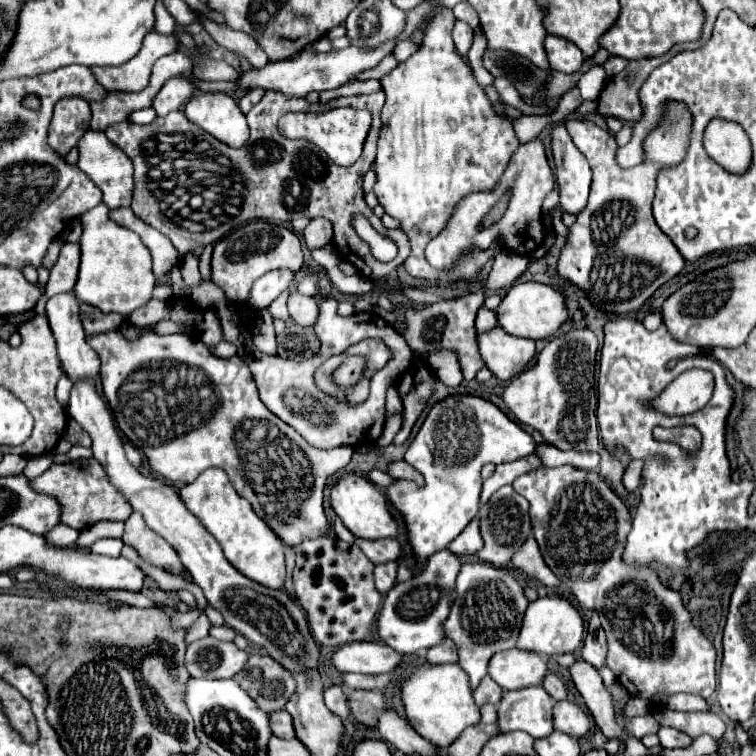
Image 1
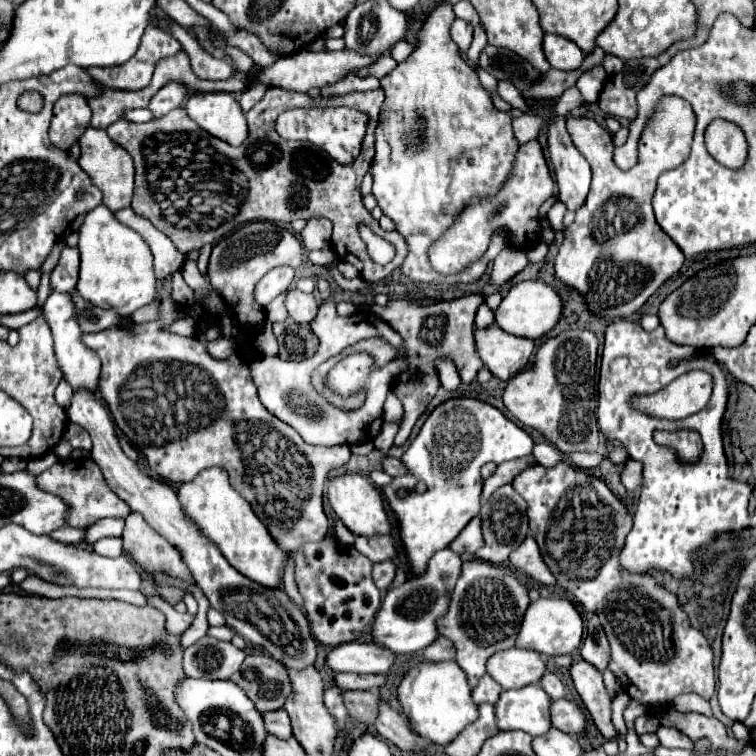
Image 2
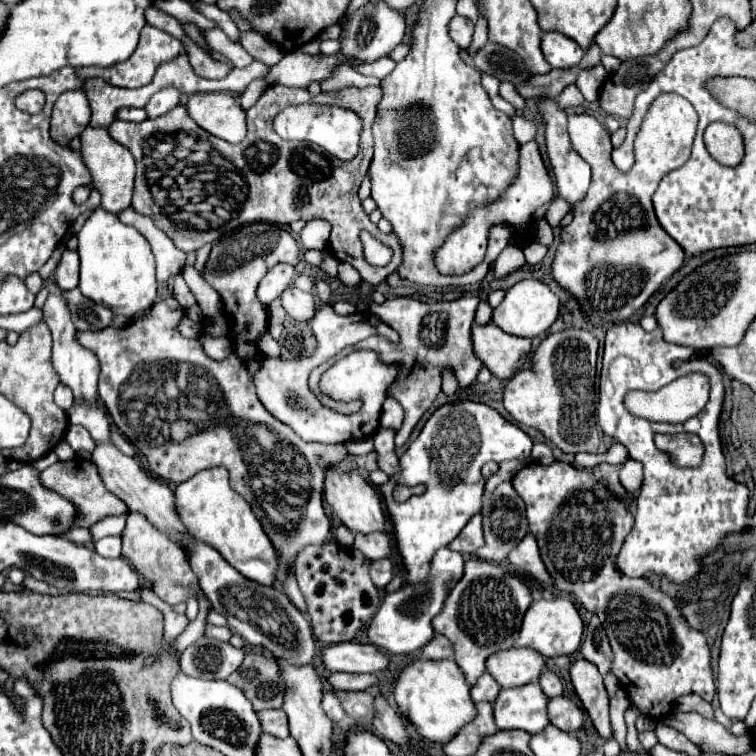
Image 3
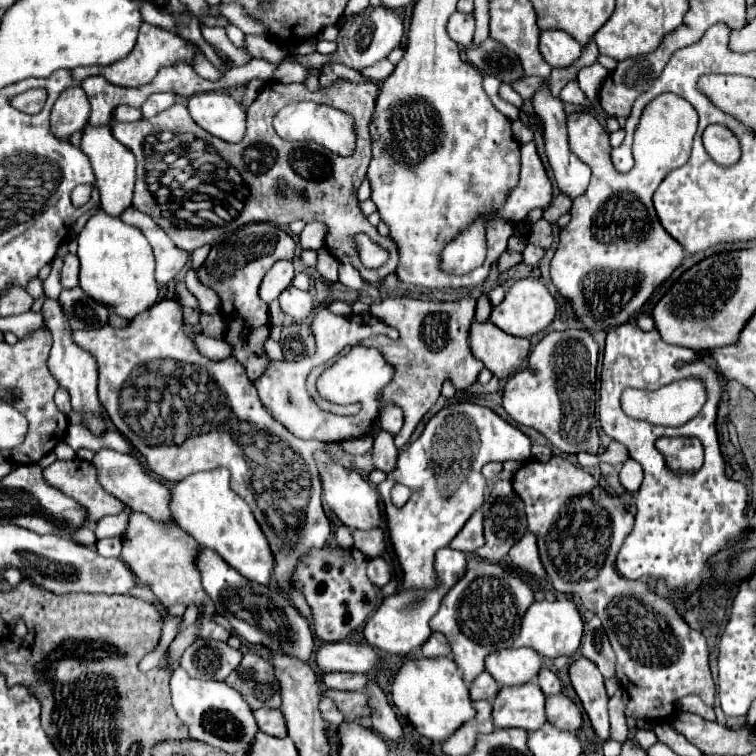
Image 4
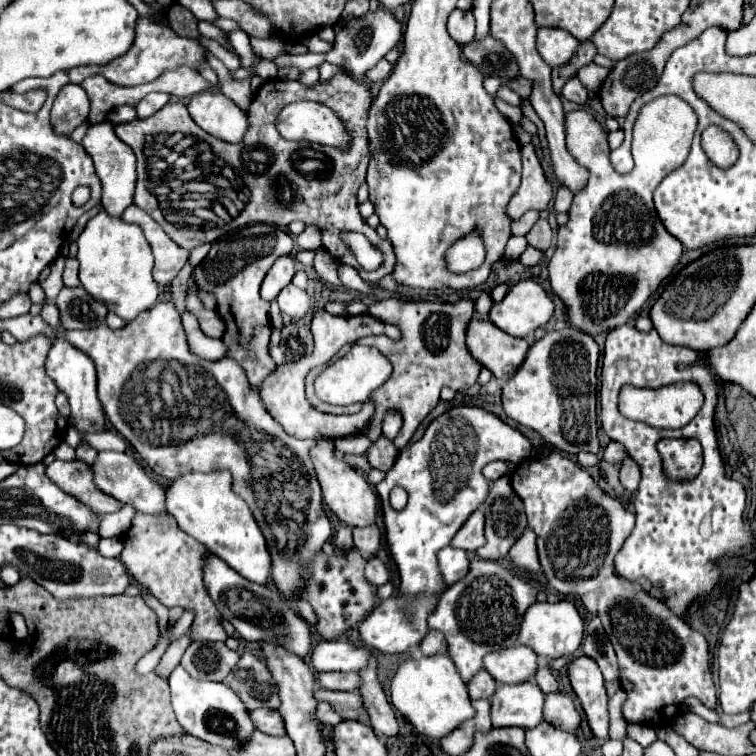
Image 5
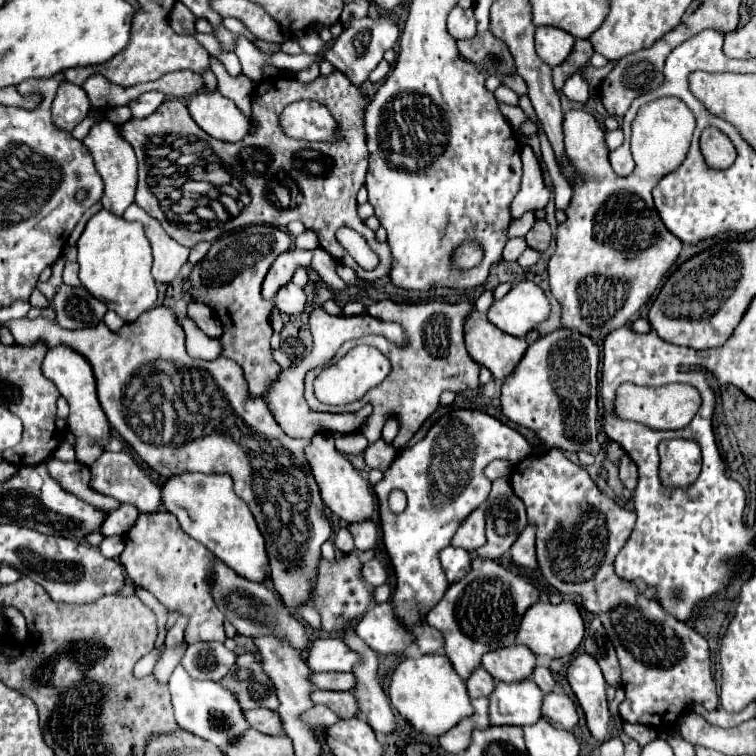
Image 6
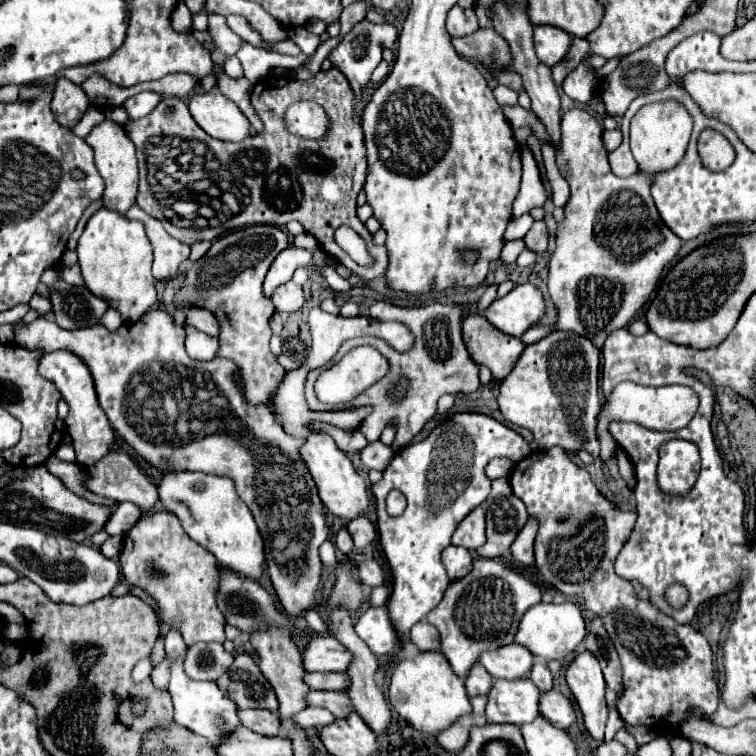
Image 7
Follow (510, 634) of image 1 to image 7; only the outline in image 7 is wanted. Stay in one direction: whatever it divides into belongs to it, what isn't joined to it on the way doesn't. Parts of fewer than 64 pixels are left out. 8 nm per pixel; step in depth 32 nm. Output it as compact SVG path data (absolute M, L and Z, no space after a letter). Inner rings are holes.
M476 558L472 572L460 580L450 582L442 602L426 616L442 636L442 654L448 658L452 670L464 678L486 650L512 644L524 612L541 601L540 588L523 574L502 566L496 560Z

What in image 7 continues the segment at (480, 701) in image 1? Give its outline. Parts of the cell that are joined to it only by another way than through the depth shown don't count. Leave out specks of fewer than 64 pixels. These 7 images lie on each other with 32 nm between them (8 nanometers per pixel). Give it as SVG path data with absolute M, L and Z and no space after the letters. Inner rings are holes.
M476 664L476 668L472 668L464 680L468 696L478 696L478 694L488 694L492 690L494 678L486 672L486 668L482 668L480 664Z

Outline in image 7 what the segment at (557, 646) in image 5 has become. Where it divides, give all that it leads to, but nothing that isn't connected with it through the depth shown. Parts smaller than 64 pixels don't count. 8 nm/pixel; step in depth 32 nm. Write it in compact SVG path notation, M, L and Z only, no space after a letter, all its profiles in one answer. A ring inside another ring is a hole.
M540 602L540 604L532 606L520 620L520 628L516 632L516 644L526 646L534 656L556 660L568 652L572 654L572 650L582 642L584 636L586 636L586 624L584 624L584 618L576 604L572 604L572 602L562 602L562 604Z

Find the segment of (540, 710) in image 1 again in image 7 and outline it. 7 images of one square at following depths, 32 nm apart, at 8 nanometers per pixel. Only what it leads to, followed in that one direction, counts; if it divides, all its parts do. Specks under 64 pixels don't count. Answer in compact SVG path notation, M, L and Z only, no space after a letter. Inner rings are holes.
M520 678L520 680L494 680L492 692L488 694L488 706L486 706L486 718L492 724L526 724L532 722L538 712L540 702L540 690L532 680Z

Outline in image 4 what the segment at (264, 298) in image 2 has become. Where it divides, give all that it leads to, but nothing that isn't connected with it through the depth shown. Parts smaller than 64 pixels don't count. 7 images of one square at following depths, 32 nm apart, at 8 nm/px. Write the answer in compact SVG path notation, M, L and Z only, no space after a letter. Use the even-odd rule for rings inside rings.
M286 260L276 262L268 270L268 274L264 276L264 280L260 284L260 290L258 290L260 298L266 304L270 304L272 300L276 300L284 292L284 288L288 288L292 284L292 278L294 278L294 266L290 262L286 262Z

